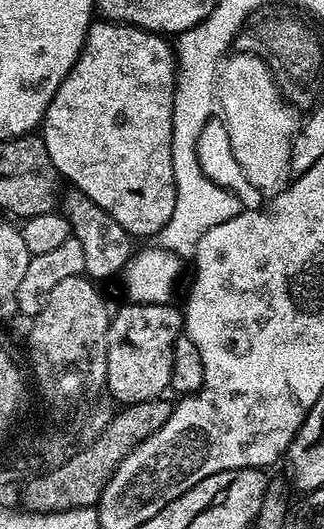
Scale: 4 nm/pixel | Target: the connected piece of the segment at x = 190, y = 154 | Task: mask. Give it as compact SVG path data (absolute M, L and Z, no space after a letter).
M190 28L186 32L177 33L176 36L176 83L174 86L174 113L172 114L172 170L176 178L176 210L172 210L172 218L158 233L156 240L161 247L168 252L175 252L179 258L190 258L194 255L194 248L212 230L212 226L220 226L238 215L240 205L233 196L235 194L229 187L213 184L202 171L197 160L197 139L205 124L207 112L210 108L210 75L214 56L198 56L198 40L202 40L202 32L196 32Z

